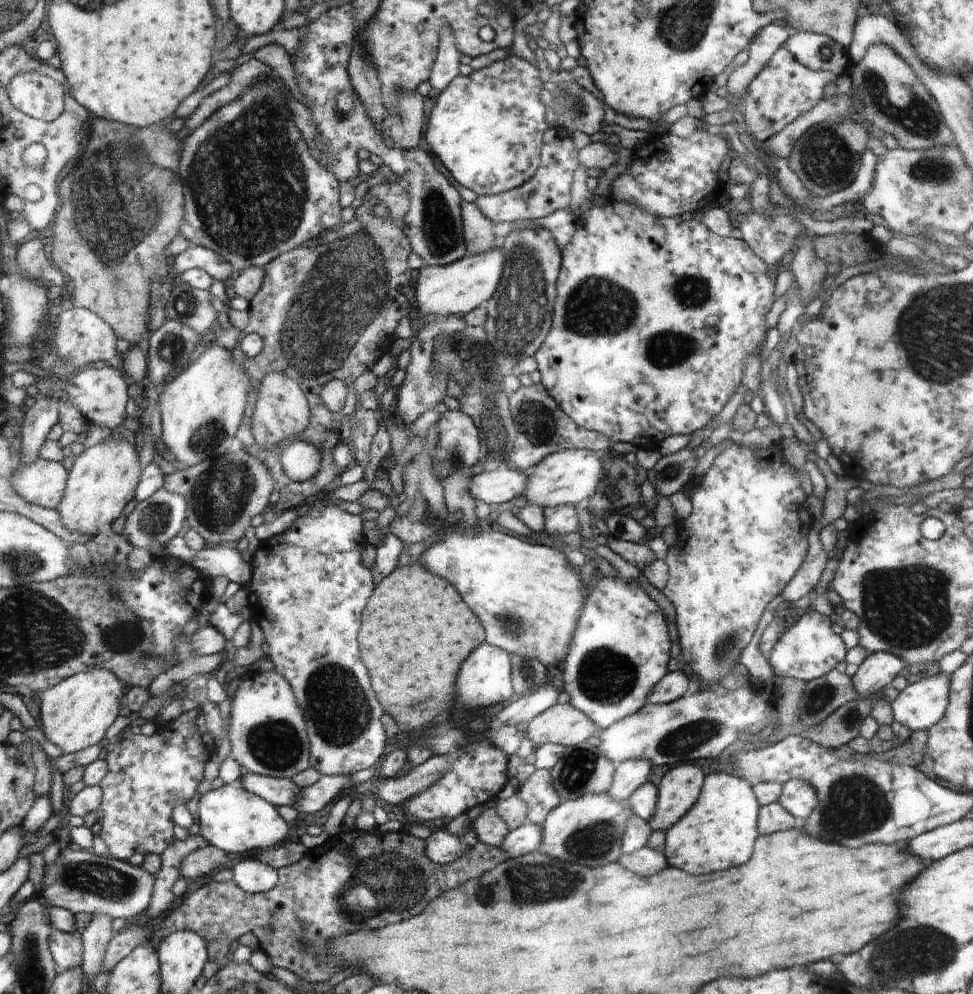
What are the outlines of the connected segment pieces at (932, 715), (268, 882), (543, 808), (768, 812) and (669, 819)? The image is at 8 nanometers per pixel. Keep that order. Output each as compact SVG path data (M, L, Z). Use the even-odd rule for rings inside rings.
M939 672L931 678L923 675L918 682L906 686L891 703L894 721L907 726L912 732L933 727L946 714L949 703L949 682L949 676Z
M256 855L241 859L231 868L233 881L247 893L265 893L276 886L277 870L262 862Z
M536 769L518 786L516 794L527 804L528 822L540 827L540 830L548 813L562 801L554 790L551 772L546 769Z
M778 801L761 806L757 830L760 835L768 835L778 831L789 831L793 828L802 829L806 819L799 819L785 811Z
M683 763L669 769L657 786L657 803L652 816L647 820L651 830L666 832L673 824L676 824L695 805L704 779L702 769L698 765L695 766L694 763Z

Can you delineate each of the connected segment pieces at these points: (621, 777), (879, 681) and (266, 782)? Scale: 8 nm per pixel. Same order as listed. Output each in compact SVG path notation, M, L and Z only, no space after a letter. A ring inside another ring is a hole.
M624 761L615 767L608 794L616 801L628 800L643 782L648 781L652 766L648 761Z
M878 651L862 662L851 679L860 699L866 699L883 691L896 676L908 670L906 662L899 656Z
M243 772L239 782L248 792L264 797L264 800L276 806L293 806L300 790L292 779L274 778L251 772Z

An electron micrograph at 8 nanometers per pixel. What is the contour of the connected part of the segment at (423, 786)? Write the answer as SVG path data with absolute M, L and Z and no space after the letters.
M432 755L425 763L412 766L397 777L385 779L378 787L376 797L386 800L388 804L403 805L430 788L447 771L448 766L446 755Z

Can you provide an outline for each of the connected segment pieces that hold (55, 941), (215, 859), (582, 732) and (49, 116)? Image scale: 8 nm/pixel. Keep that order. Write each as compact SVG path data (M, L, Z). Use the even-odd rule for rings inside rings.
M53 929L49 947L55 959L56 972L61 973L81 966L83 946L81 934L78 931L65 933L58 929Z
M206 845L204 848L192 851L181 862L181 877L189 882L195 878L202 878L210 872L216 872L224 866L228 855L219 848Z
M556 703L536 715L522 736L532 740L535 749L546 743L565 747L586 746L586 740L592 735L598 736L601 730L591 718L570 703Z
M36 71L18 73L7 84L11 103L41 121L53 121L64 108L65 88L52 76Z

